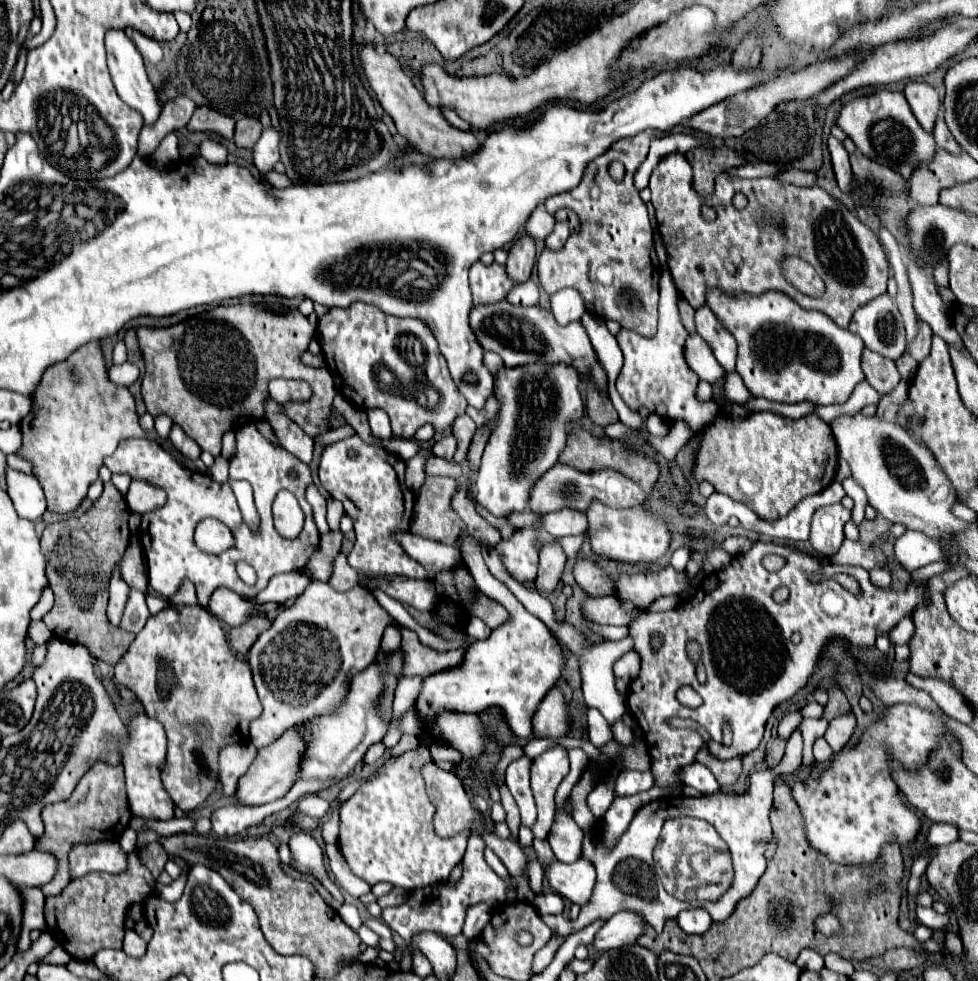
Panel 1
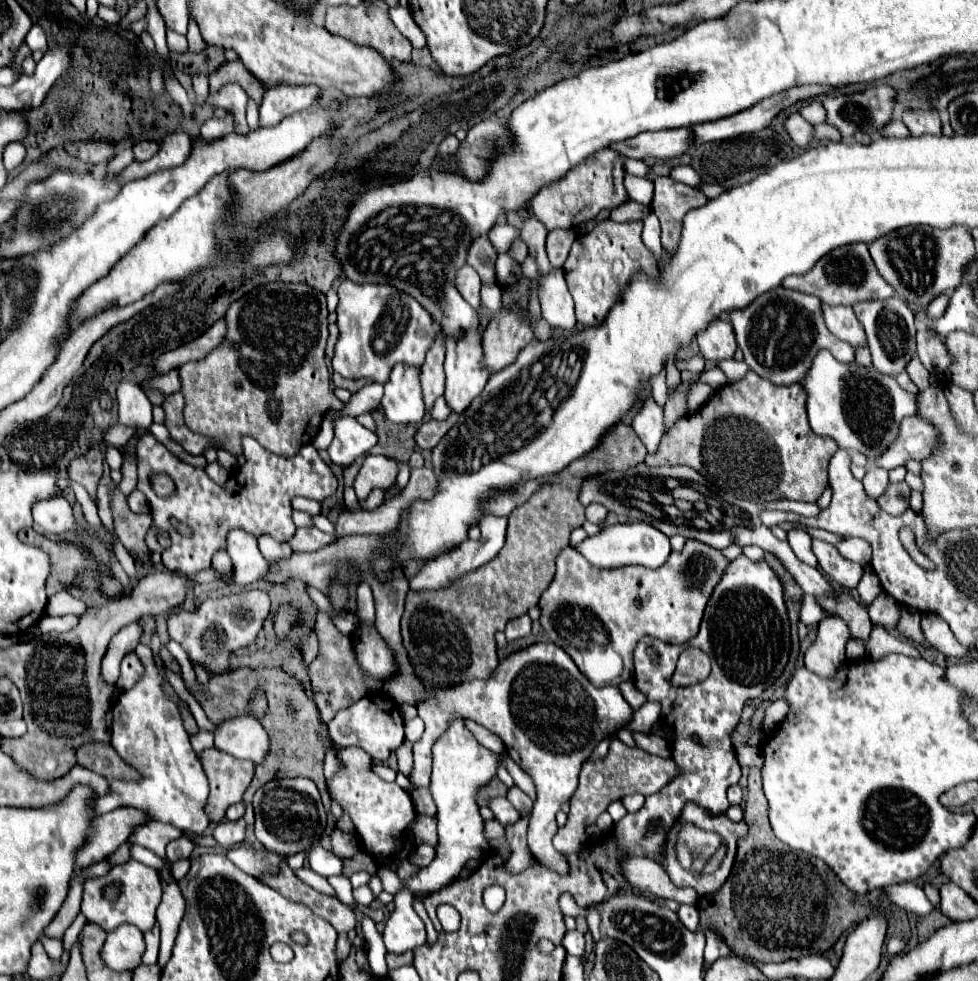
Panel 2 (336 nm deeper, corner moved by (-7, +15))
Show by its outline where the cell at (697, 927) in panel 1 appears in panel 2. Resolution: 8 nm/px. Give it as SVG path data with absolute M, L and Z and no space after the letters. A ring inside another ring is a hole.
M680 904L680 908L678 908L678 918L680 918L680 922L682 922L688 930L698 930L698 910L696 910L696 906Z

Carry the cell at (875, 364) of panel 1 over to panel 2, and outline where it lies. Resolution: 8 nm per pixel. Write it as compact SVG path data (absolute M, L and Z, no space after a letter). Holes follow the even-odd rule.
M824 304L824 320L828 330L856 348L867 345L866 334L861 323L856 320L851 306L826 306Z

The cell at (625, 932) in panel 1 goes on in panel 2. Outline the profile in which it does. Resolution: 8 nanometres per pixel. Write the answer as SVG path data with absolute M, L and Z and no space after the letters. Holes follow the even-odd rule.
M574 930L574 932L566 932L562 944L564 944L566 952L572 954L572 956L582 956L584 950L586 950L586 938L584 938L584 934L578 932L578 930Z

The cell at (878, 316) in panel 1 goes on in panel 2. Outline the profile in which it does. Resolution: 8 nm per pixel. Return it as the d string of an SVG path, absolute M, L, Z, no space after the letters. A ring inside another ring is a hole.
M892 296L886 300L858 302L854 306L854 312L866 330L874 368L878 372L884 372L886 376L898 376L916 354L916 326L914 326L914 314L908 308L908 304L902 298Z

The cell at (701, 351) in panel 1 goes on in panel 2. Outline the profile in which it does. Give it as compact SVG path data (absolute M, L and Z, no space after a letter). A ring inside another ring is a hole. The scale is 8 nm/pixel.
M730 358L730 360L720 360L718 368L726 374L728 382L742 380L742 378L748 374L748 370L750 370L750 368L748 368L748 364L744 364L744 362L736 362L734 358Z

